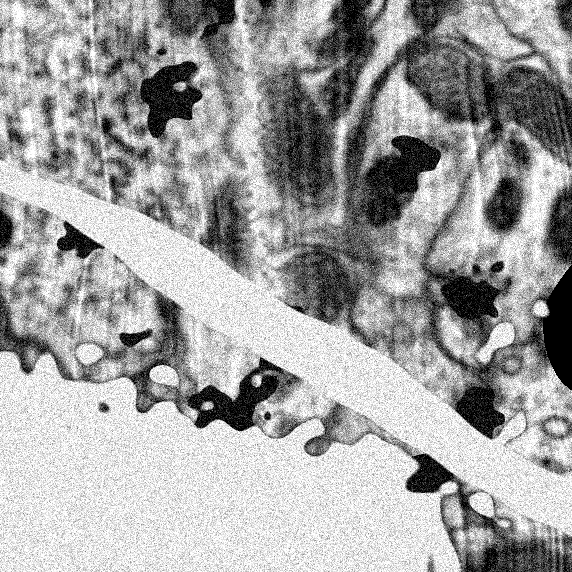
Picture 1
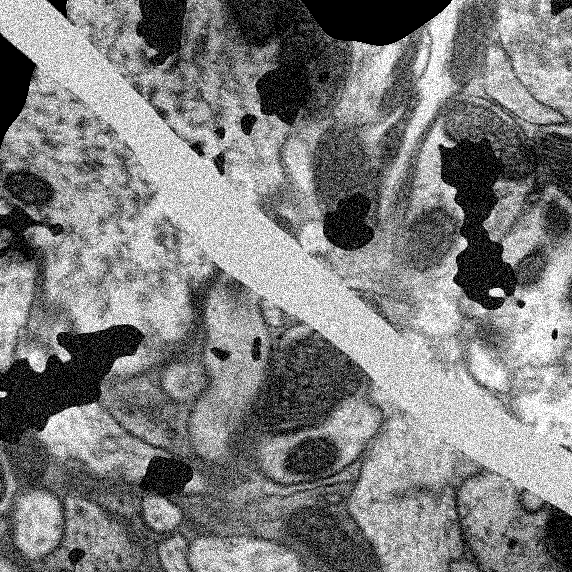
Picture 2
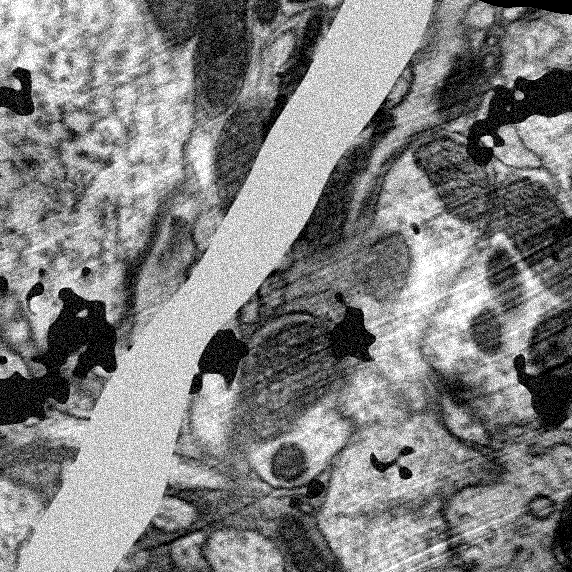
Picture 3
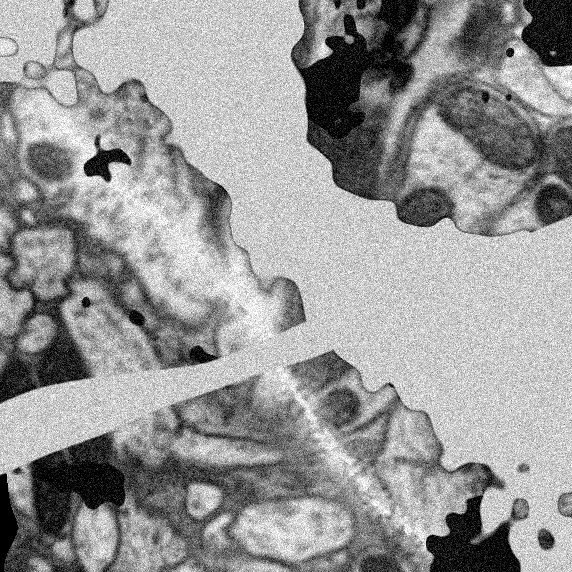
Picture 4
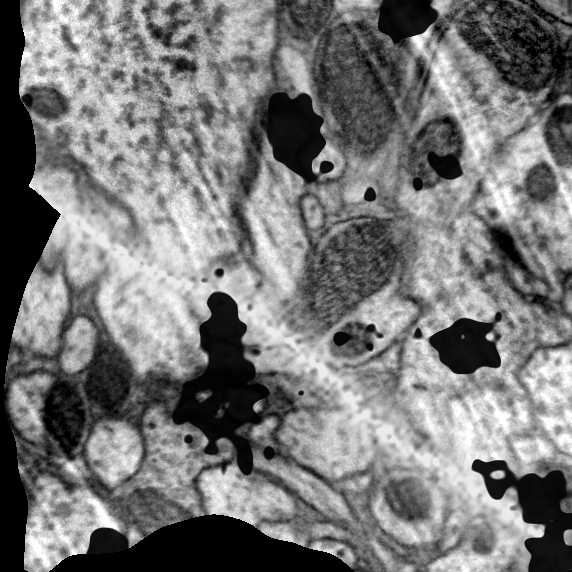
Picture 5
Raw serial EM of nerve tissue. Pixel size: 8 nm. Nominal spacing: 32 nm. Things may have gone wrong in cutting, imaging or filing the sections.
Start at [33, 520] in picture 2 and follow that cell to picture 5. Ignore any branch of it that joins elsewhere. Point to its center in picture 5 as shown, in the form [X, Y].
[114, 447]

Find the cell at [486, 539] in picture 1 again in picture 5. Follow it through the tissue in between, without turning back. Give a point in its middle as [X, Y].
[529, 450]

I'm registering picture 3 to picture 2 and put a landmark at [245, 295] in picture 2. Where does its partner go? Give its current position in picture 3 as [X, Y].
[176, 265]

